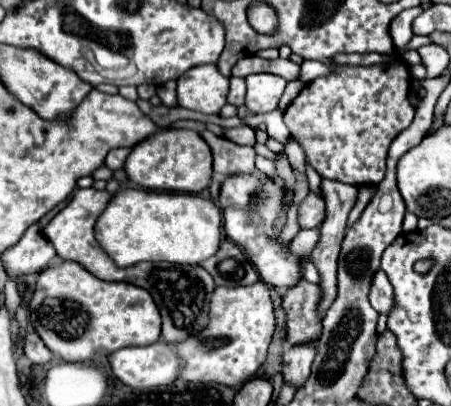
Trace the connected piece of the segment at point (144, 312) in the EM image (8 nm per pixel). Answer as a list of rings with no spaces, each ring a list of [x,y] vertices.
[[[76,261],[44,269],[28,309],[30,323],[46,347],[64,361],[92,361],[122,347],[150,345],[160,339],[160,313],[146,289],[130,283],[106,283]]]

